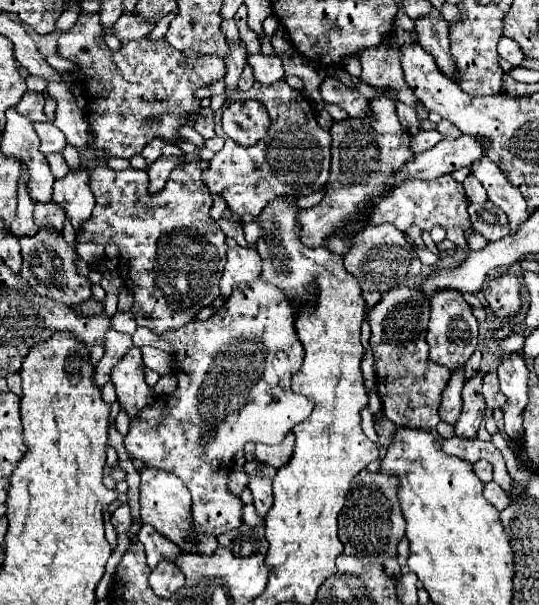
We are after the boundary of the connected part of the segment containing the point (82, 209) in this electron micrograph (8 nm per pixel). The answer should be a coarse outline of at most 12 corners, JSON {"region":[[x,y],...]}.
{"region":[[78,166],[56,180],[52,198],[72,226],[94,210],[90,170]]}

